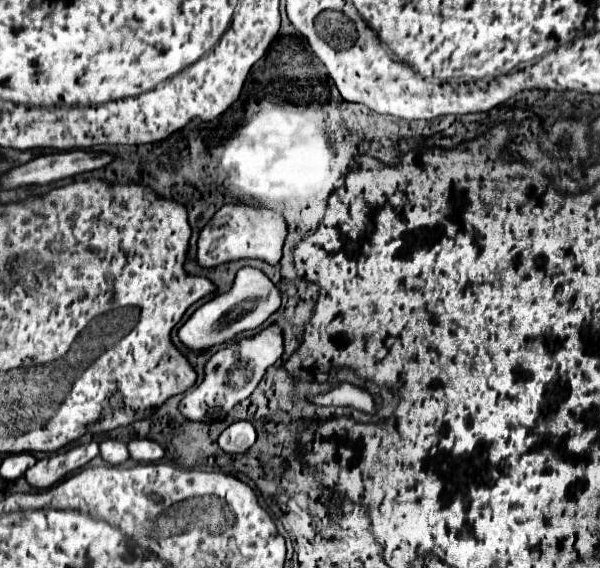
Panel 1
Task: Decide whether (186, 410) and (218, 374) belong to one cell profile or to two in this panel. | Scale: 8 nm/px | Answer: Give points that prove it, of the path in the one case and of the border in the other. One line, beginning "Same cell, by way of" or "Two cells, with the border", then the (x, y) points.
Same cell, by way of (187, 410)

